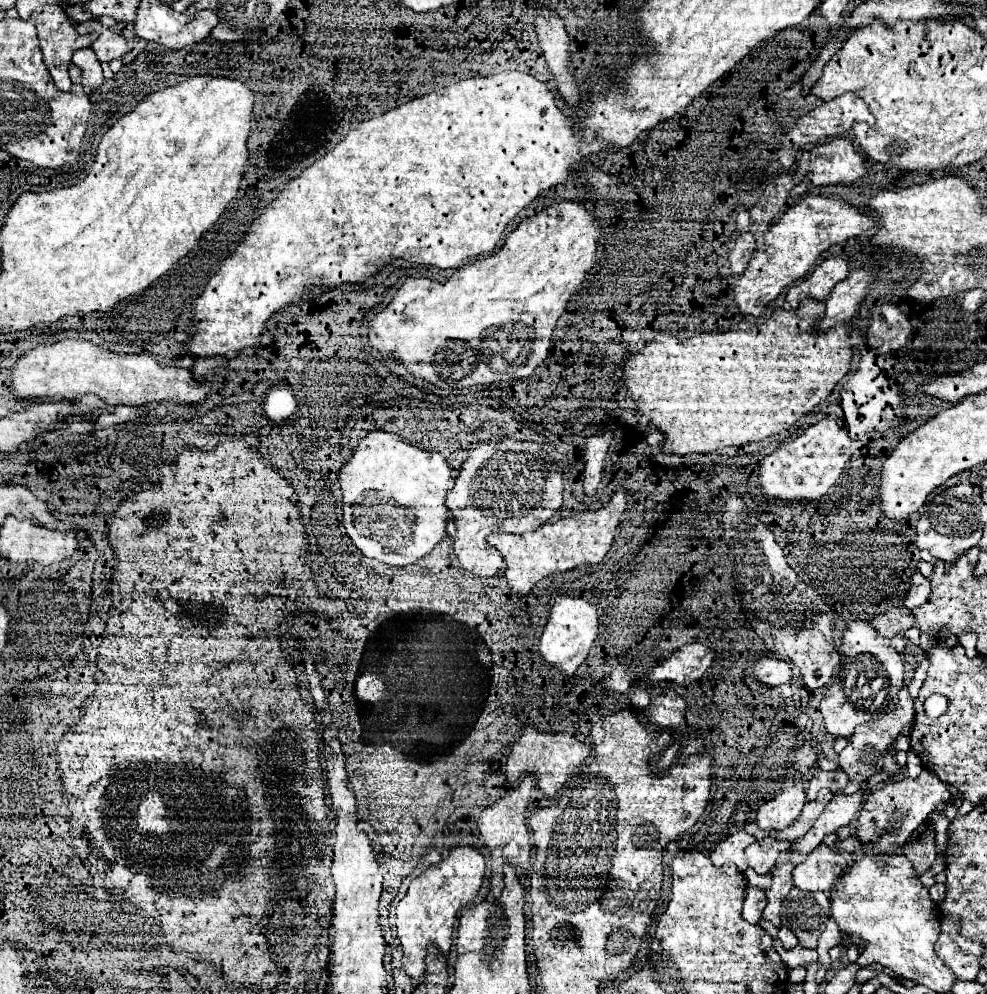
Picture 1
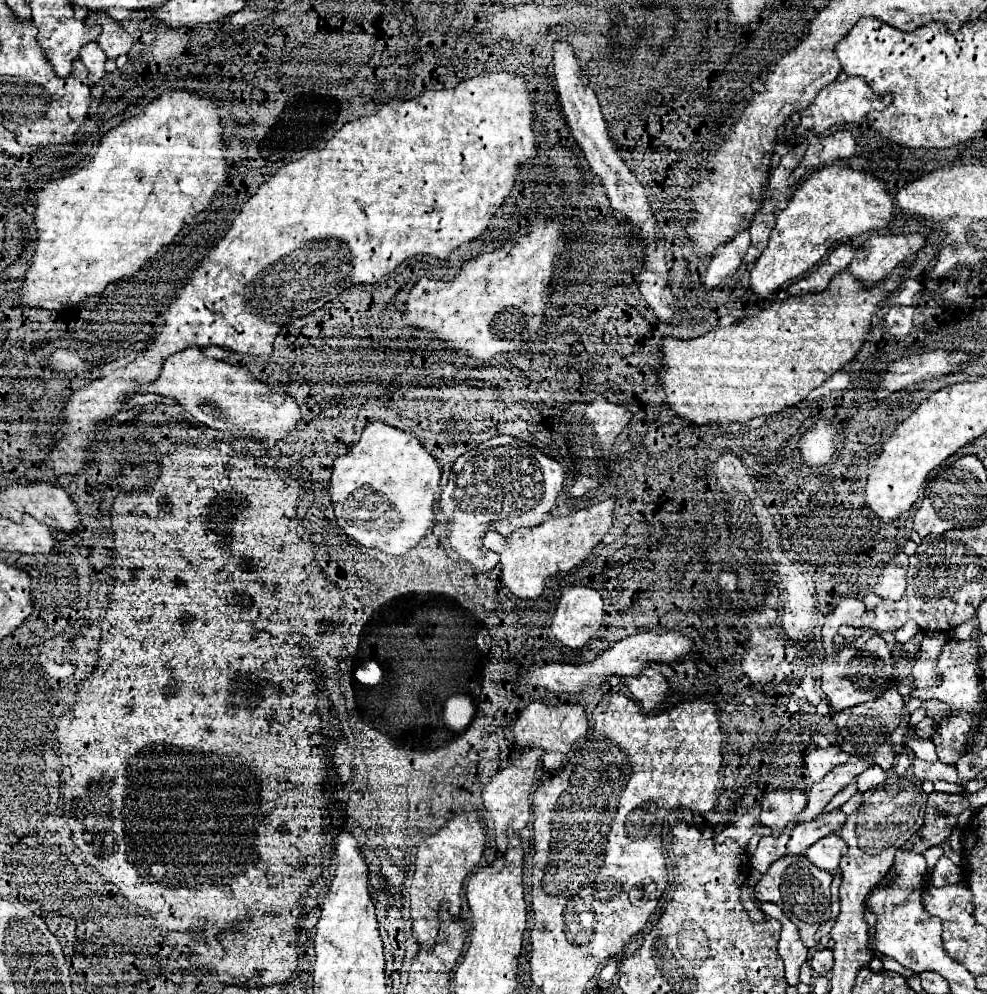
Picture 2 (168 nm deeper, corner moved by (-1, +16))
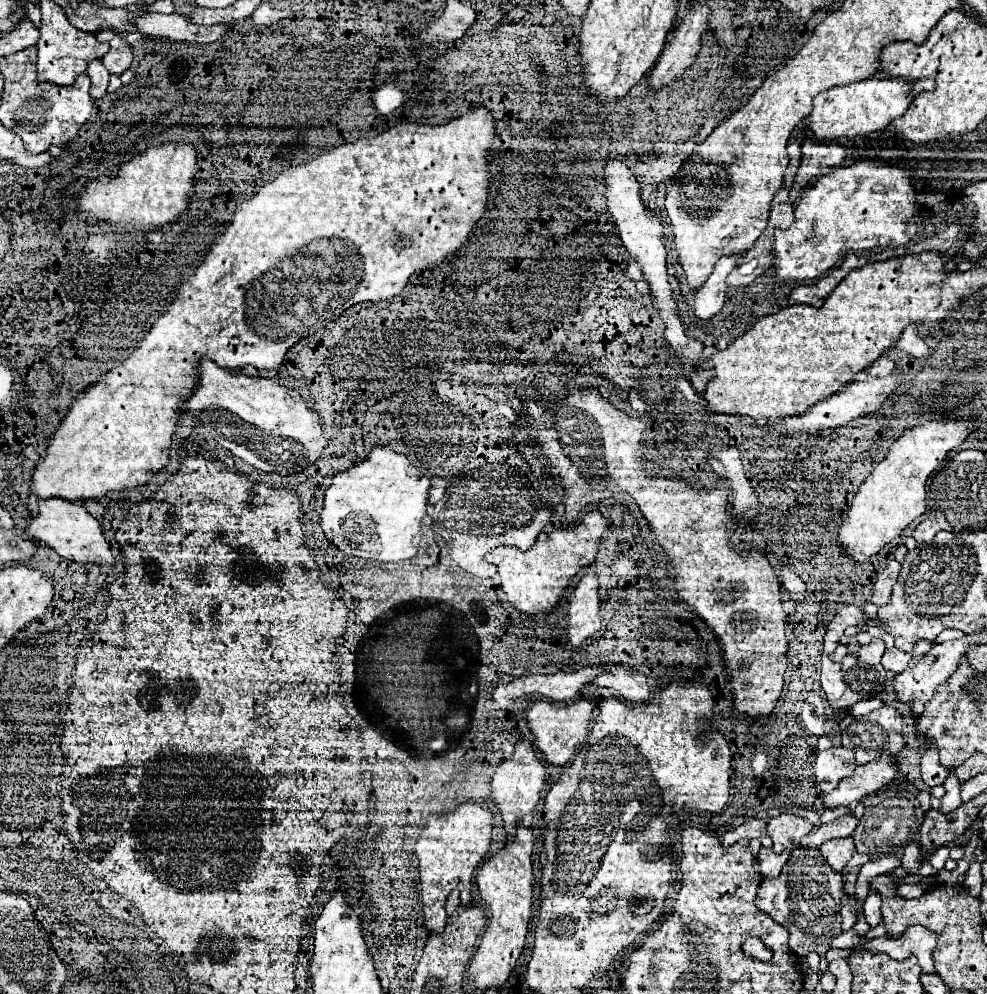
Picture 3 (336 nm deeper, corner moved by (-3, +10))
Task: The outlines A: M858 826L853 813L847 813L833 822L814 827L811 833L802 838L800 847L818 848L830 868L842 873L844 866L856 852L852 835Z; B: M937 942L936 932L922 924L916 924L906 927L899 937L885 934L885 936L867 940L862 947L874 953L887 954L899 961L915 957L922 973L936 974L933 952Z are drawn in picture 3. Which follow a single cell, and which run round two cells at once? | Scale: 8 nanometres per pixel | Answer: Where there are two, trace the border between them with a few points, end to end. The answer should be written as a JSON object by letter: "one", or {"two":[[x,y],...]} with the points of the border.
{"A":{"two":[[851,837],[844,836],[828,839],[819,848]]},"B":"one"}

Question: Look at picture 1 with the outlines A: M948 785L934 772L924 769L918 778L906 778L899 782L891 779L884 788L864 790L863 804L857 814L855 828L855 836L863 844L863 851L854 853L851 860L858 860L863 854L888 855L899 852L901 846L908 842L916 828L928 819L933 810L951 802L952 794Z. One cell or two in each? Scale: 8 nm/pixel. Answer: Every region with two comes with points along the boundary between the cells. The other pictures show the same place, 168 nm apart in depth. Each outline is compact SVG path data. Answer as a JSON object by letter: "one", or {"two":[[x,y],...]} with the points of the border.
{"A":"one"}

